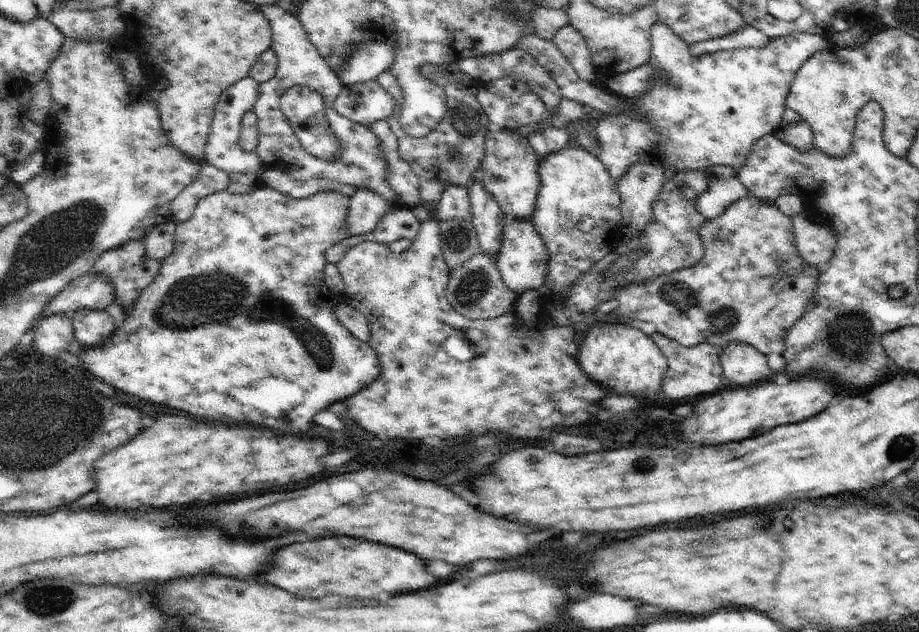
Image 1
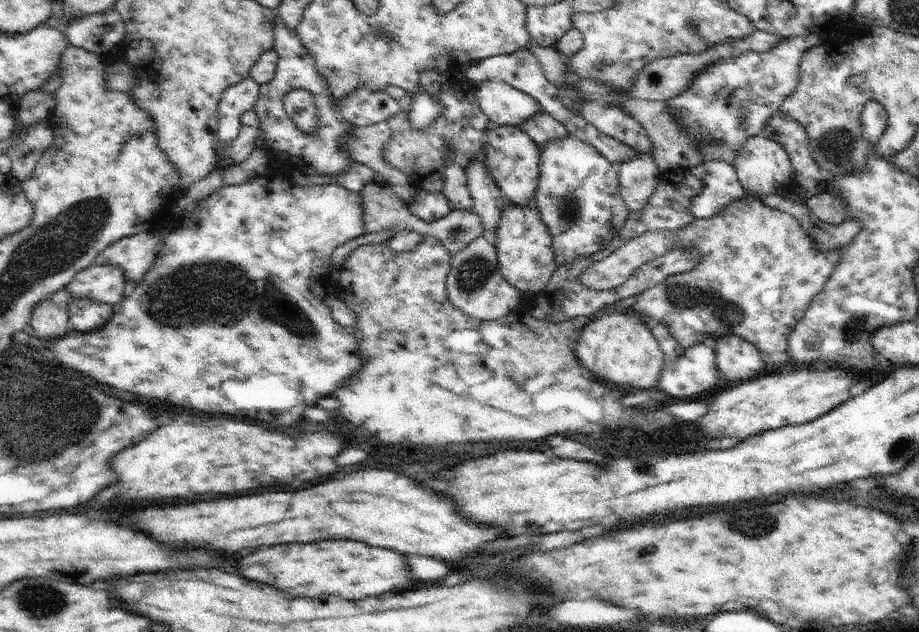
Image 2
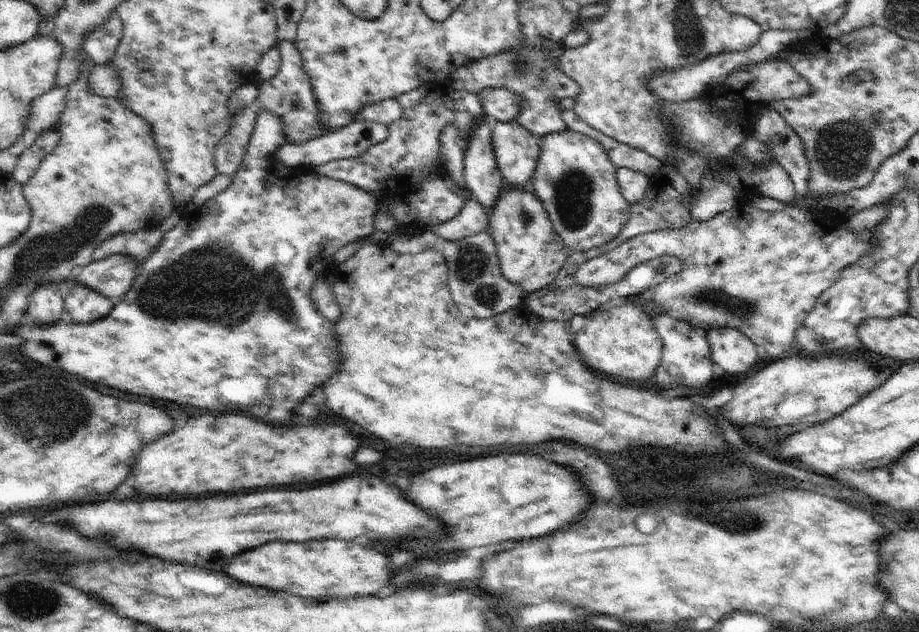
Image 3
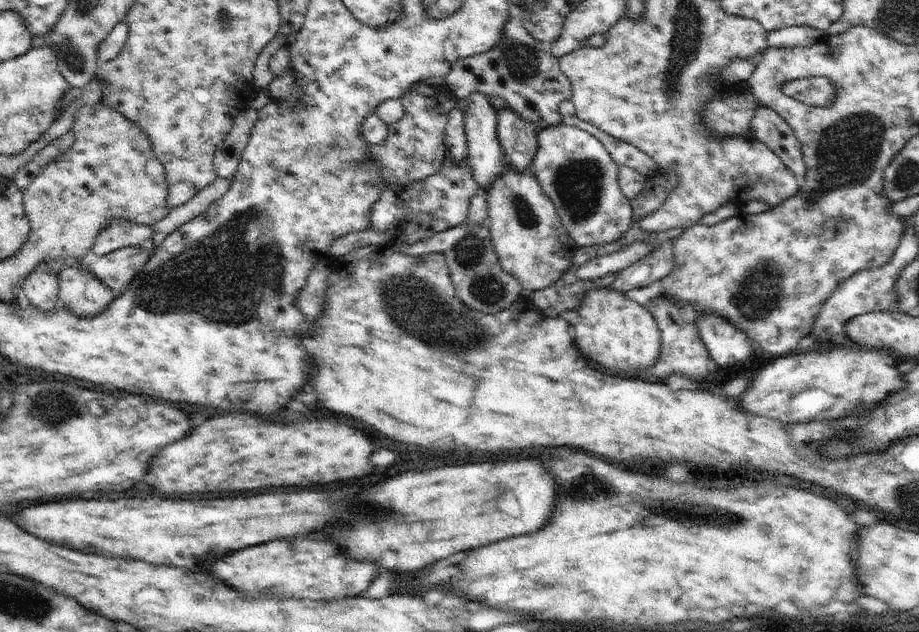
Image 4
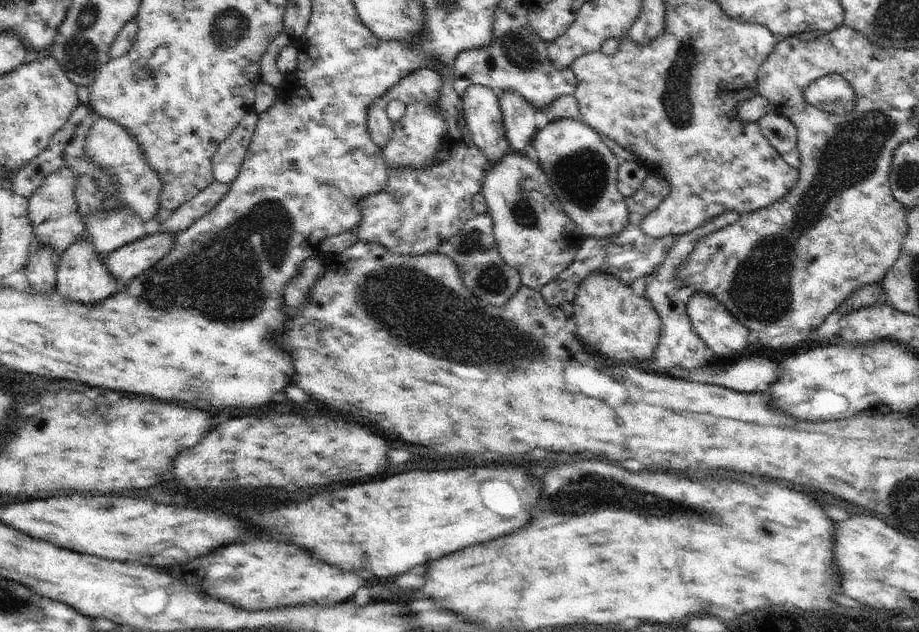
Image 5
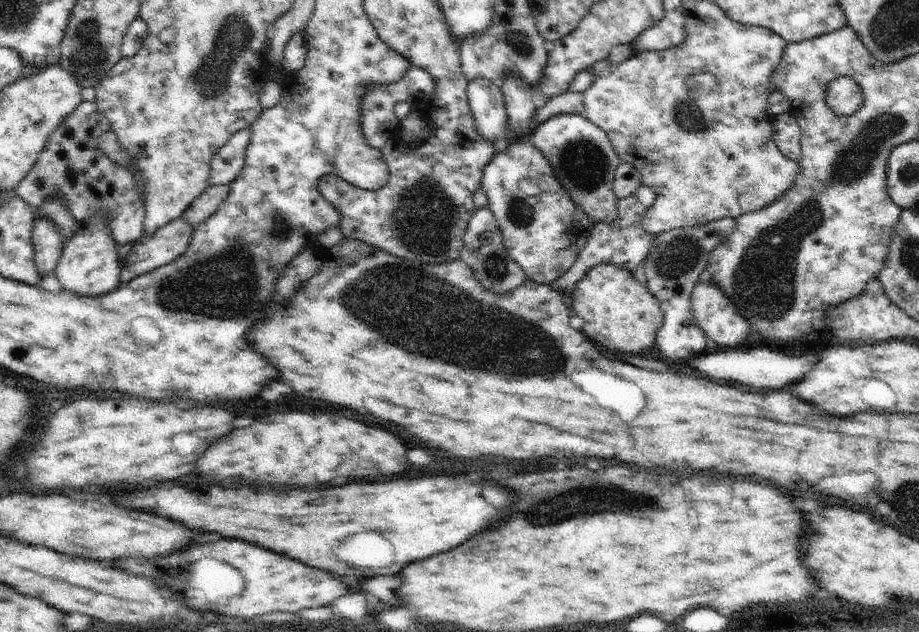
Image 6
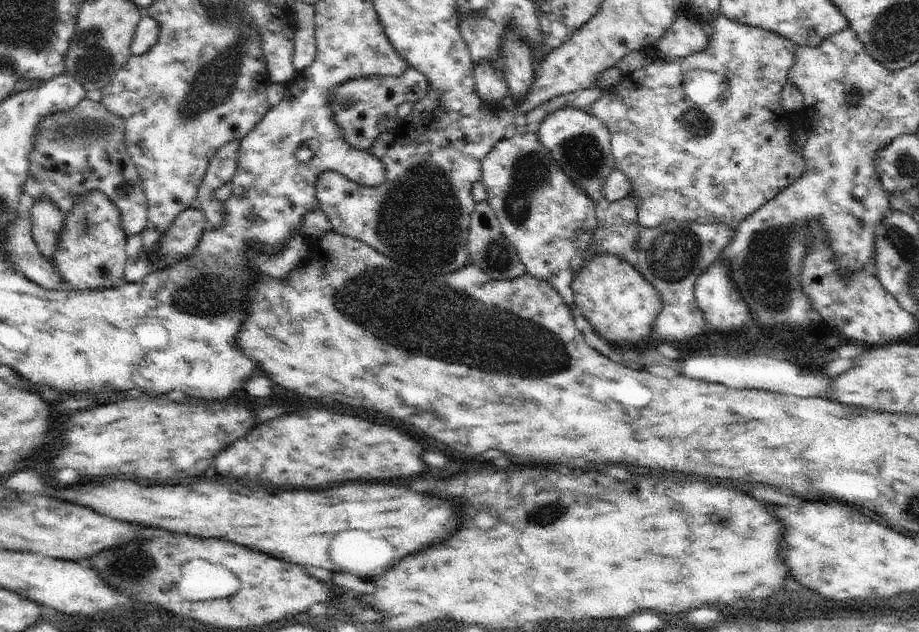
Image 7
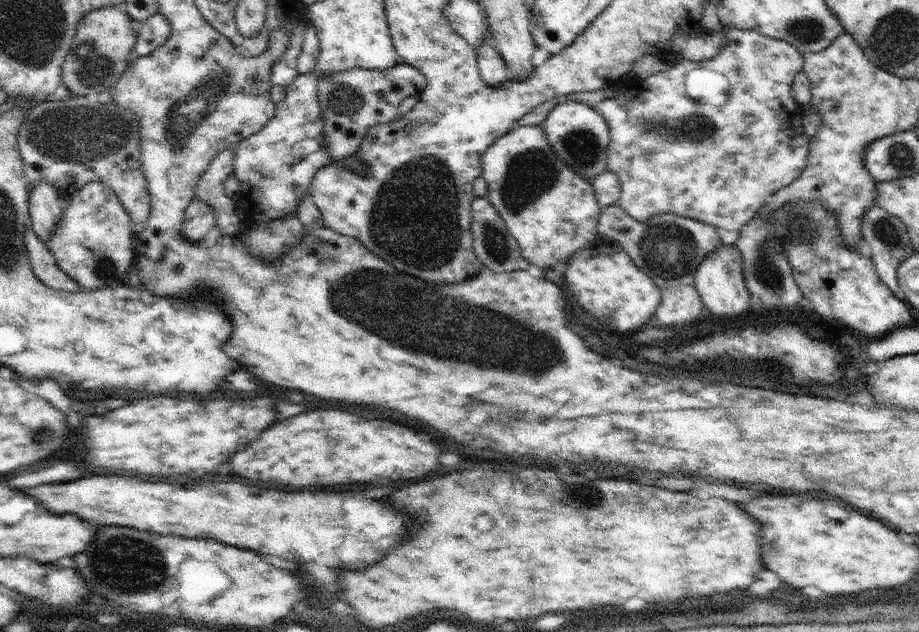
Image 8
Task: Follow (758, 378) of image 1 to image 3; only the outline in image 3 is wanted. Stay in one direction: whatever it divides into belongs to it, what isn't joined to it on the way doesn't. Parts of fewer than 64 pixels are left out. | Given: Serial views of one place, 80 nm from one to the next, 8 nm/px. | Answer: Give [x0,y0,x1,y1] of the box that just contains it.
[704,329,764,375]

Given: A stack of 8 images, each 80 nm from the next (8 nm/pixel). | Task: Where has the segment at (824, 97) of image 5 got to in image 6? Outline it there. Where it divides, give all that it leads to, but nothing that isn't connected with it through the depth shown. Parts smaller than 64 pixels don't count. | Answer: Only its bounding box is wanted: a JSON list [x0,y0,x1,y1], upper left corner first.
[825,77,863,115]

